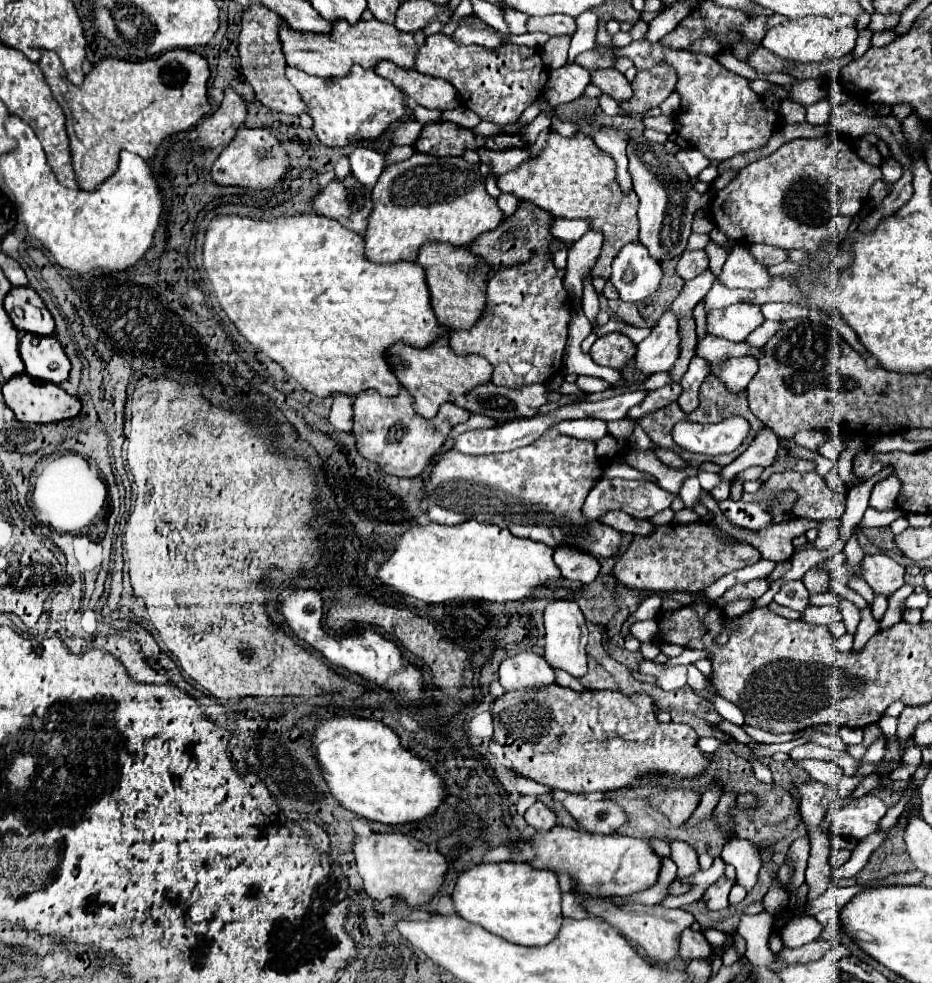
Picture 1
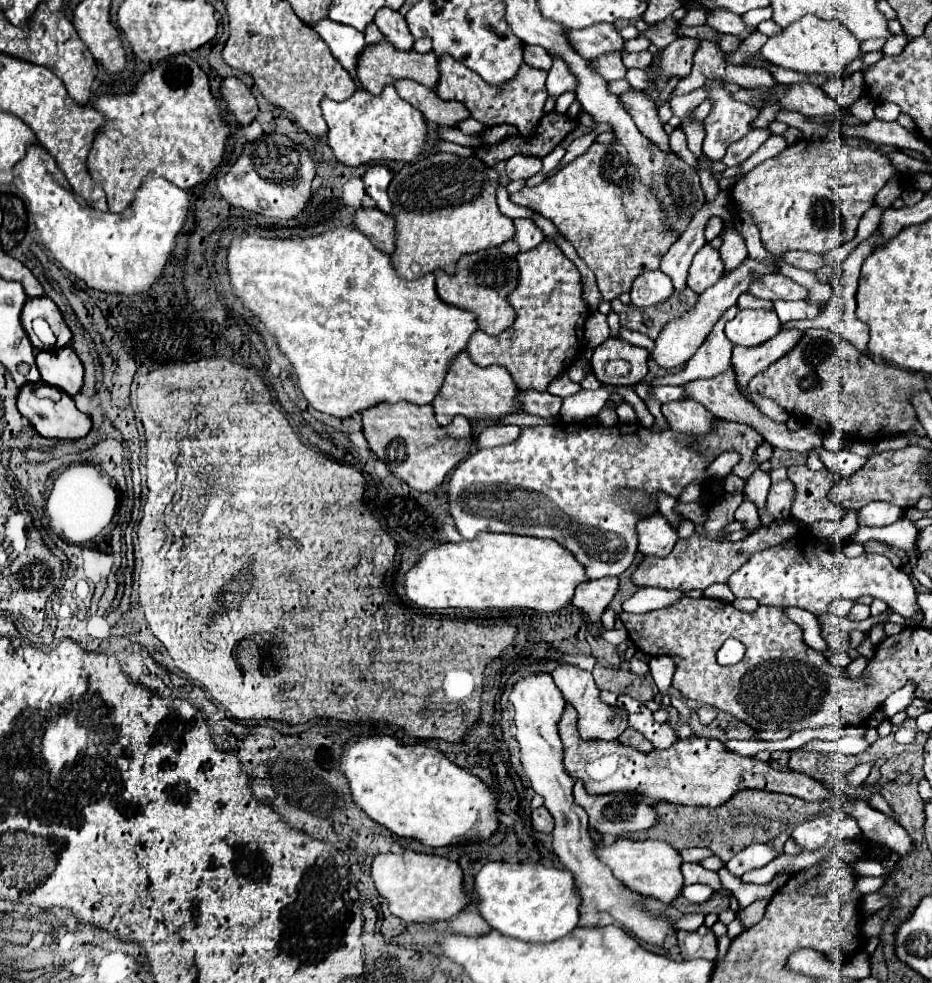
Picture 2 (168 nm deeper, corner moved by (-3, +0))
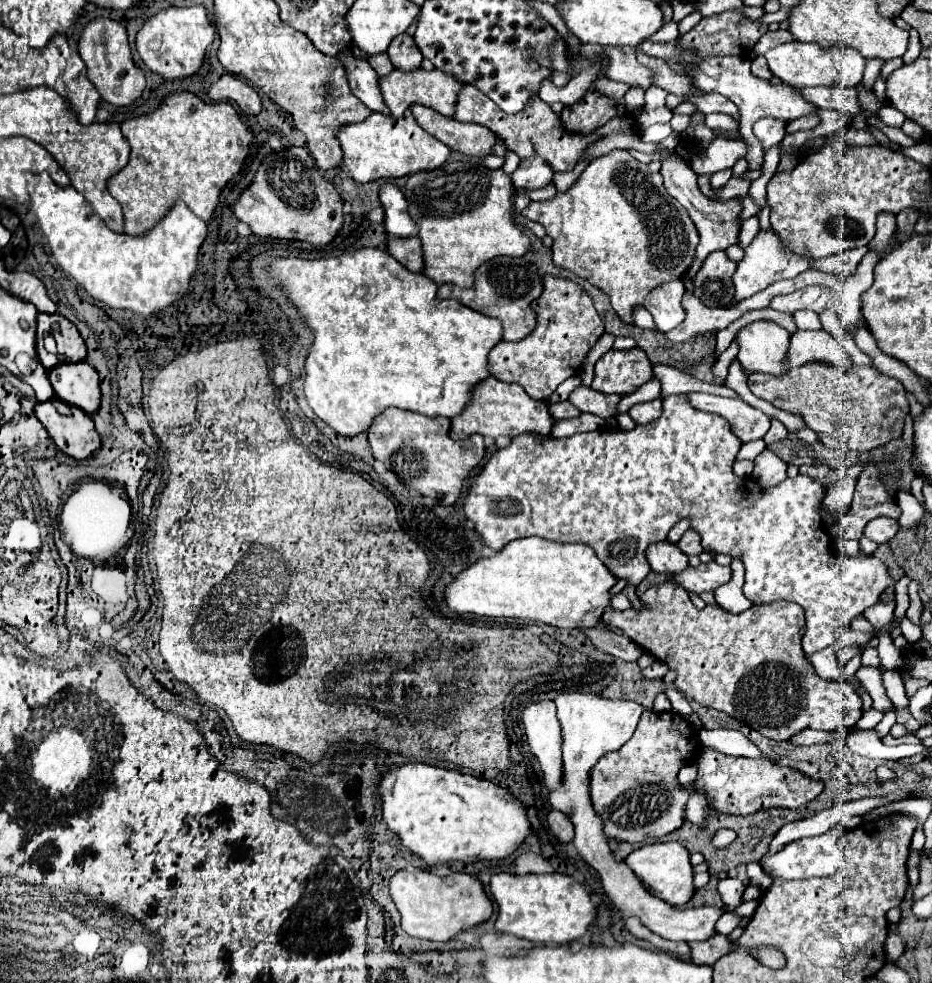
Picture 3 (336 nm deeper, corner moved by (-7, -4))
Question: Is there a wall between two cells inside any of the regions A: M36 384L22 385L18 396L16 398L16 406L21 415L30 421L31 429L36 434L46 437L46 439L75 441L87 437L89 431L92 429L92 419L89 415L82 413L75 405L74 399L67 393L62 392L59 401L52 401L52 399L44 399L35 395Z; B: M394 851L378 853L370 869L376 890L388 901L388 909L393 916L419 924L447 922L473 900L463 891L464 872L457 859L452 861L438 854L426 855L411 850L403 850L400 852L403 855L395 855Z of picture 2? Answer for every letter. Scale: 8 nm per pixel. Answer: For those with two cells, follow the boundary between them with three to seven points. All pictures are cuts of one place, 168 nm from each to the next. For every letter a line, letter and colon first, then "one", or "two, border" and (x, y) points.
A: one
B: one

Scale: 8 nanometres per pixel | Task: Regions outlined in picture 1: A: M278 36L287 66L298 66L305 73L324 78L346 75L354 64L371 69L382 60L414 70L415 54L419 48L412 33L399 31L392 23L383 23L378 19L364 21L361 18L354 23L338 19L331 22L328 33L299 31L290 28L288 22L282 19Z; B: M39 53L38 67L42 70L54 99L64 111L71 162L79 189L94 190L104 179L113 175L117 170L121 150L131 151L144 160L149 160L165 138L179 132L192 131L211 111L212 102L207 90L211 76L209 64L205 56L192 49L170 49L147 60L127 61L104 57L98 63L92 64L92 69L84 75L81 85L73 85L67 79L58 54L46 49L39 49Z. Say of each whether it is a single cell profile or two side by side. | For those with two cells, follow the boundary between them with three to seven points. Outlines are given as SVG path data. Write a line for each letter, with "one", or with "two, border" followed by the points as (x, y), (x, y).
A: one
B: one

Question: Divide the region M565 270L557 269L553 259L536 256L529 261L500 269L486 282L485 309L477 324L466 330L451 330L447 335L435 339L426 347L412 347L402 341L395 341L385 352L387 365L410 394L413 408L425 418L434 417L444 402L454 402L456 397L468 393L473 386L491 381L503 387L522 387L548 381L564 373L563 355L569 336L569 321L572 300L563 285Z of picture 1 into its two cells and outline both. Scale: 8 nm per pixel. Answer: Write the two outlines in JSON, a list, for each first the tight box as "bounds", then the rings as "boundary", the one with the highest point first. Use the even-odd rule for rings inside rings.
[{"bounds":[447,256,572,387],"boundary":[[[536,256],[529,261],[500,269],[486,282],[485,309],[478,317],[477,324],[466,330],[451,330],[447,335],[449,345],[457,355],[475,354],[487,359],[492,365],[491,382],[503,387],[522,387],[548,381],[564,373],[563,355],[569,336],[569,321],[572,300],[563,285],[565,270],[557,269],[553,259],[547,256]]]},{"bounds":[385,335,492,418],"boundary":[[[448,335],[435,339],[426,347],[412,347],[395,341],[385,352],[387,365],[410,394],[413,408],[425,418],[434,417],[444,402],[454,402],[456,397],[468,393],[473,386],[491,381],[492,365],[480,355],[457,355],[449,345]]]}]

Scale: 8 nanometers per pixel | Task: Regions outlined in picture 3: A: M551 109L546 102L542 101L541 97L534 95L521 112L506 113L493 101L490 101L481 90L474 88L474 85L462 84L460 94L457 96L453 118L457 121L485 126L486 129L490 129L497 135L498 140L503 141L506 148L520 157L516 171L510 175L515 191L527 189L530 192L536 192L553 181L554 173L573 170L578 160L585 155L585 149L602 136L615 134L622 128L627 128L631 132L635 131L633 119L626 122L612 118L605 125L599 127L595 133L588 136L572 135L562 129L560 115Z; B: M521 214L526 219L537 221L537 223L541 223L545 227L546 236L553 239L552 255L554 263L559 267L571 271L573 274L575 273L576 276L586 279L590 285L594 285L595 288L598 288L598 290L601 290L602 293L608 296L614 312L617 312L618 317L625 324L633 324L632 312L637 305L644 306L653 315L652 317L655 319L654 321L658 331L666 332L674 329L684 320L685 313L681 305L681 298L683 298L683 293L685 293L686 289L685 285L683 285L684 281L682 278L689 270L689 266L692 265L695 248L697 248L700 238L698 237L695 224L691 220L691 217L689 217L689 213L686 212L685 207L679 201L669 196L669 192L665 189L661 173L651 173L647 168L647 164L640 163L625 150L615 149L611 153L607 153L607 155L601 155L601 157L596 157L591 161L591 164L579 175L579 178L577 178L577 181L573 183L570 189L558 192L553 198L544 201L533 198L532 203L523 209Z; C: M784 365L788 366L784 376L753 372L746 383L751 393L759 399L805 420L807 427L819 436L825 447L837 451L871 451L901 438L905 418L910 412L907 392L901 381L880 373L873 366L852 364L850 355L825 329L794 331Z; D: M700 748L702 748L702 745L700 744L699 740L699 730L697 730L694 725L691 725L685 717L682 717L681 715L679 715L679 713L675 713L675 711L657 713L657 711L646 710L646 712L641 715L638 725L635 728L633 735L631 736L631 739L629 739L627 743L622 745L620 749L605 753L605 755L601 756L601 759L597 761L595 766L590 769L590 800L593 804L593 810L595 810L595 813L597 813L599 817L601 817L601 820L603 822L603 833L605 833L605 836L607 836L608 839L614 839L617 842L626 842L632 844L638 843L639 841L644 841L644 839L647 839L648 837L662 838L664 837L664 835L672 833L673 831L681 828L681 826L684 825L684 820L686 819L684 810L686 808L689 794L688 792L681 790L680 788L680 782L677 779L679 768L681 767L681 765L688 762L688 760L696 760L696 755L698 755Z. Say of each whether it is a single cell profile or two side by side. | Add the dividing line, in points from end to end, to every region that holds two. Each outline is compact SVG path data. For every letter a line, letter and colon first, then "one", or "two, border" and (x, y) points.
A: two, border (520, 159), (539, 156), (554, 172)
B: two, border (681, 280), (669, 280), (657, 285), (644, 297), (643, 305)
C: two, border (851, 363), (846, 370), (841, 370), (820, 360), (811, 360), (788, 369)
D: one

